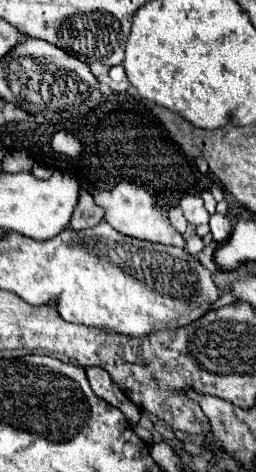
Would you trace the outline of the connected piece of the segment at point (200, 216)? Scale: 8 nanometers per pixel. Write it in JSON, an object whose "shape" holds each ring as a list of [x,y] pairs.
{"shape":[[[186,195],[182,201],[180,201],[180,207],[182,207],[182,211],[184,211],[184,217],[188,219],[188,223],[190,225],[204,225],[204,223],[208,223],[208,219],[210,219],[210,215],[208,215],[208,211],[204,209],[204,203],[202,203],[202,199],[198,197],[198,195]]]}

